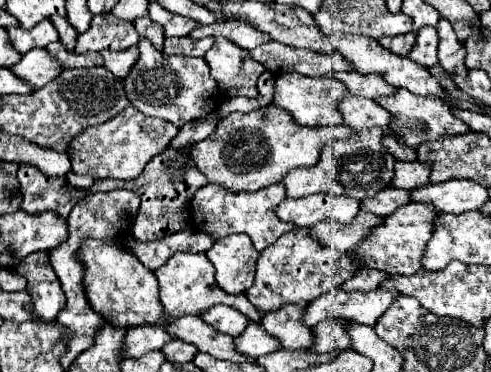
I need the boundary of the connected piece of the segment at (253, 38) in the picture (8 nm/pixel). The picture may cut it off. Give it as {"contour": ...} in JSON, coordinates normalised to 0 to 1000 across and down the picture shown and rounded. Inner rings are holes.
{"contour":[[[456,54],[456,59],[428,65],[428,70],[403,70],[387,86],[387,102],[395,102],[395,108],[420,102],[420,97],[436,97],[436,102],[456,97],[497,134],[513,134],[550,108],[546,91],[534,91],[521,75],[513,75],[497,59],[481,59],[481,54]]]}

